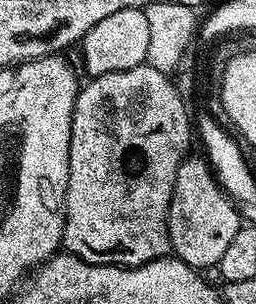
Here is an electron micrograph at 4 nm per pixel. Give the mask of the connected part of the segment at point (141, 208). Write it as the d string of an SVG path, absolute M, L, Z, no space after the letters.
M143 65L124 69L120 73L104 73L93 76L81 84L76 105L72 113L72 137L70 138L70 156L68 157L68 189L66 190L66 227L62 231L65 250L89 263L103 263L113 267L139 267L171 254L168 237L168 209L172 201L172 189L176 185L176 173L183 159L187 158L192 143L192 115L186 112L187 100L174 87L173 78L165 71Z

